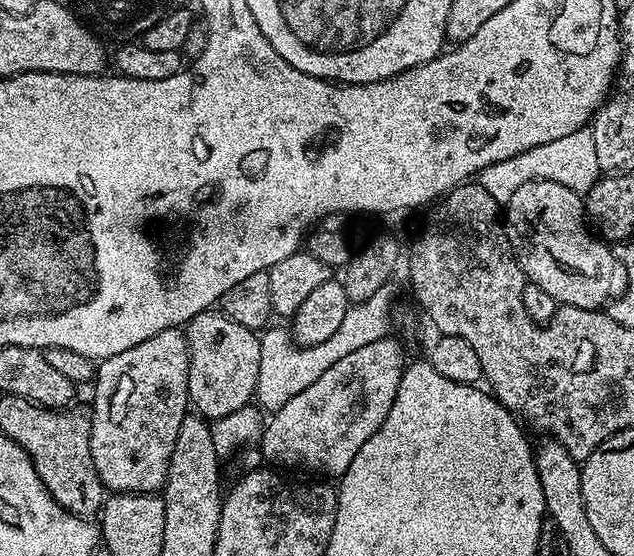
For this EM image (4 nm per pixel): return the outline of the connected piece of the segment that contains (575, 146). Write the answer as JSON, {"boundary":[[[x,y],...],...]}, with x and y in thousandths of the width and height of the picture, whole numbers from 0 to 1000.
{"boundary":[[[931,232],[897,237],[897,245],[885,245],[879,252],[866,252],[866,259],[847,259],[847,266],[834,266],[815,281],[803,281],[803,288],[784,288],[784,295],[771,295],[771,302],[757,306],[752,333],[765,338],[778,360],[798,367],[803,353],[822,338],[822,331],[834,331],[841,324],[872,324],[872,331],[891,331],[891,338],[904,338],[904,345],[926,351],[940,326],[948,318],[942,295],[942,264],[935,261]]]}

